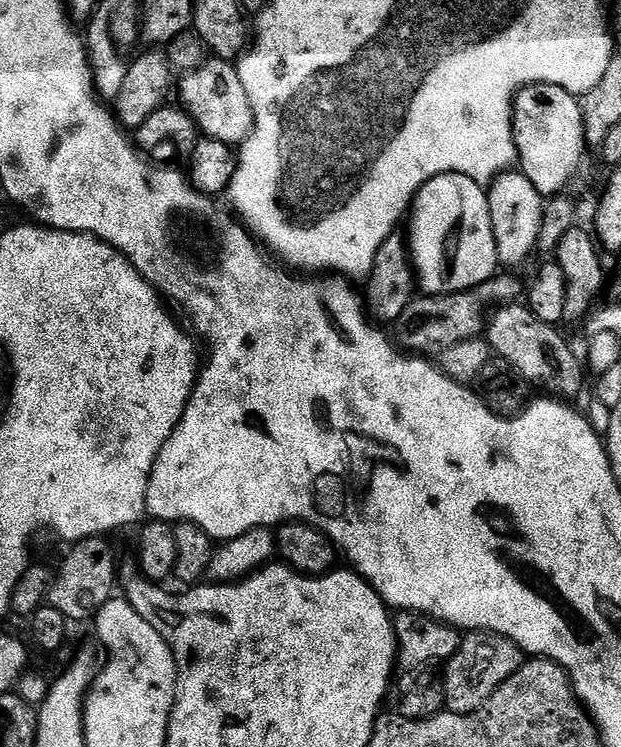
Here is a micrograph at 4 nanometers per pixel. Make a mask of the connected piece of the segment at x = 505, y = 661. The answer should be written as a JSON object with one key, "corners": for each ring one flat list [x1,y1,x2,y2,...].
{"corners":[[468,632,458,650,443,665,444,703,449,712,473,712,482,707,526,663,526,653,510,638,486,632]]}

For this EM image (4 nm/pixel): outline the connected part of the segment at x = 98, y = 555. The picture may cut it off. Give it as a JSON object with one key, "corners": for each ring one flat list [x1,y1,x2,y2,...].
{"corners":[[92,537,77,541,57,569,52,588,48,592,47,605,61,610,71,623,91,621,100,608,113,597,118,578,116,552,105,537]]}

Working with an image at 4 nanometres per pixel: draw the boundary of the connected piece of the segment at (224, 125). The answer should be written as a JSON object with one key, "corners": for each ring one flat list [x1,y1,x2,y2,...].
{"corners":[[215,58,205,59,199,70,185,72,179,77,178,92,179,88,179,103,203,135,233,146,243,144,251,136,254,114,250,98,246,98,246,86,242,86,240,69,235,63]]}

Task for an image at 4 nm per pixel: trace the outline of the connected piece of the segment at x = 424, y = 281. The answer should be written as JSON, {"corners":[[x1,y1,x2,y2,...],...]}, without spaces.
{"corners":[[436,176,420,187,420,193,410,209,411,220,410,257,421,293,448,296,451,292,466,292,479,288,497,275,498,241,490,222,490,206,487,199,482,198,481,185,467,180,464,176]]}

